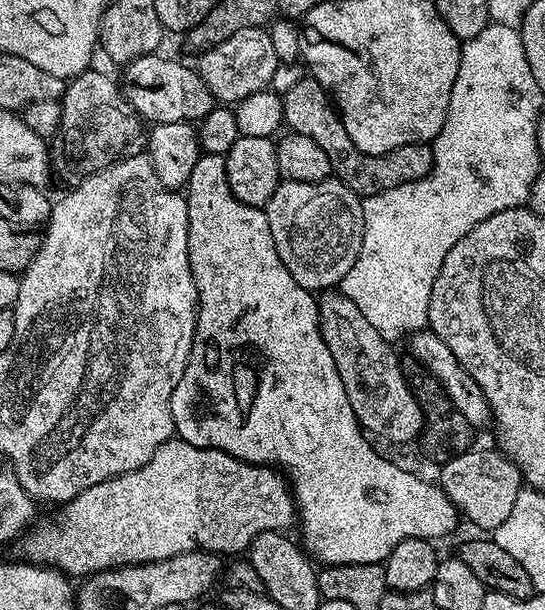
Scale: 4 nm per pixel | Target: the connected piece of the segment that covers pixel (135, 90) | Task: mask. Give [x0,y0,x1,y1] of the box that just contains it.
[123,53,215,124]

